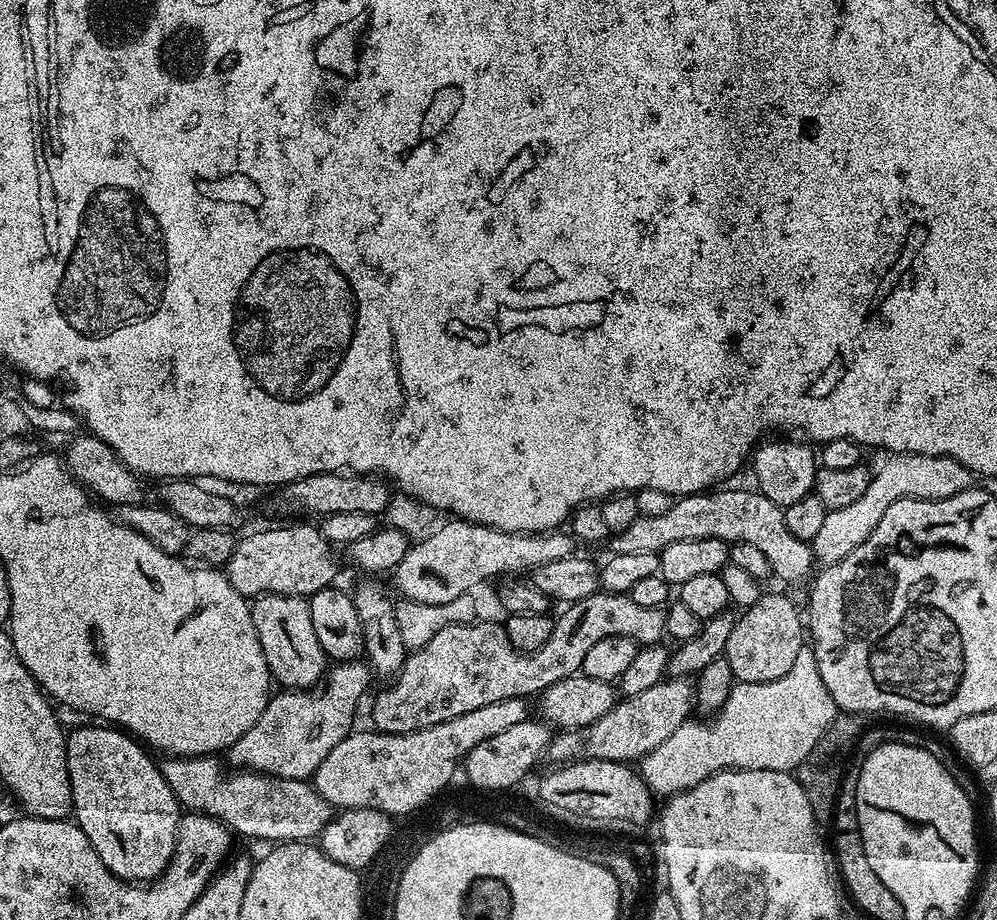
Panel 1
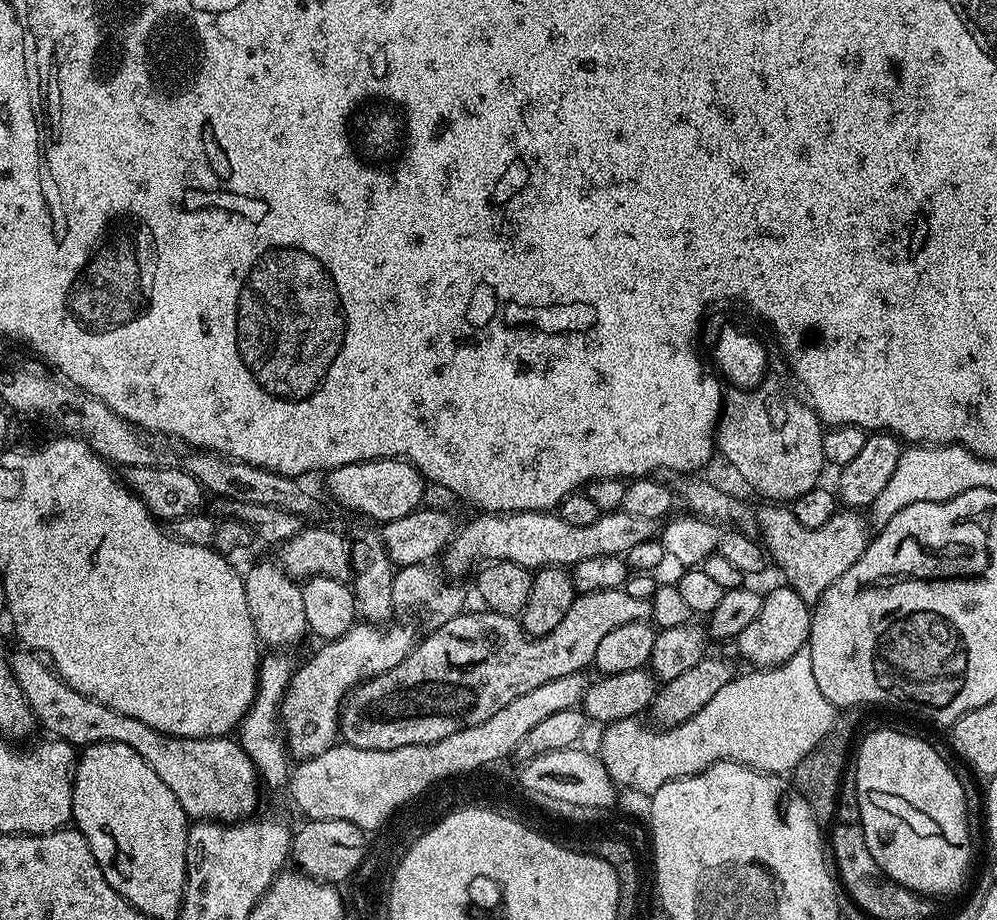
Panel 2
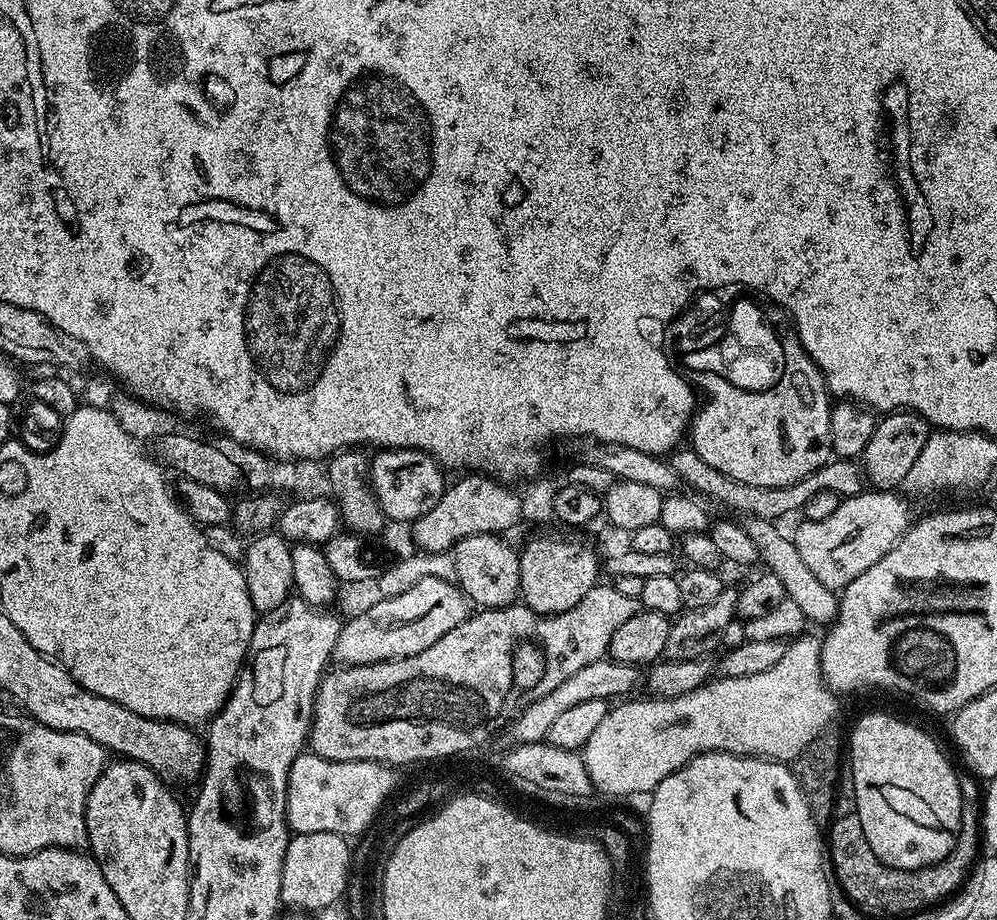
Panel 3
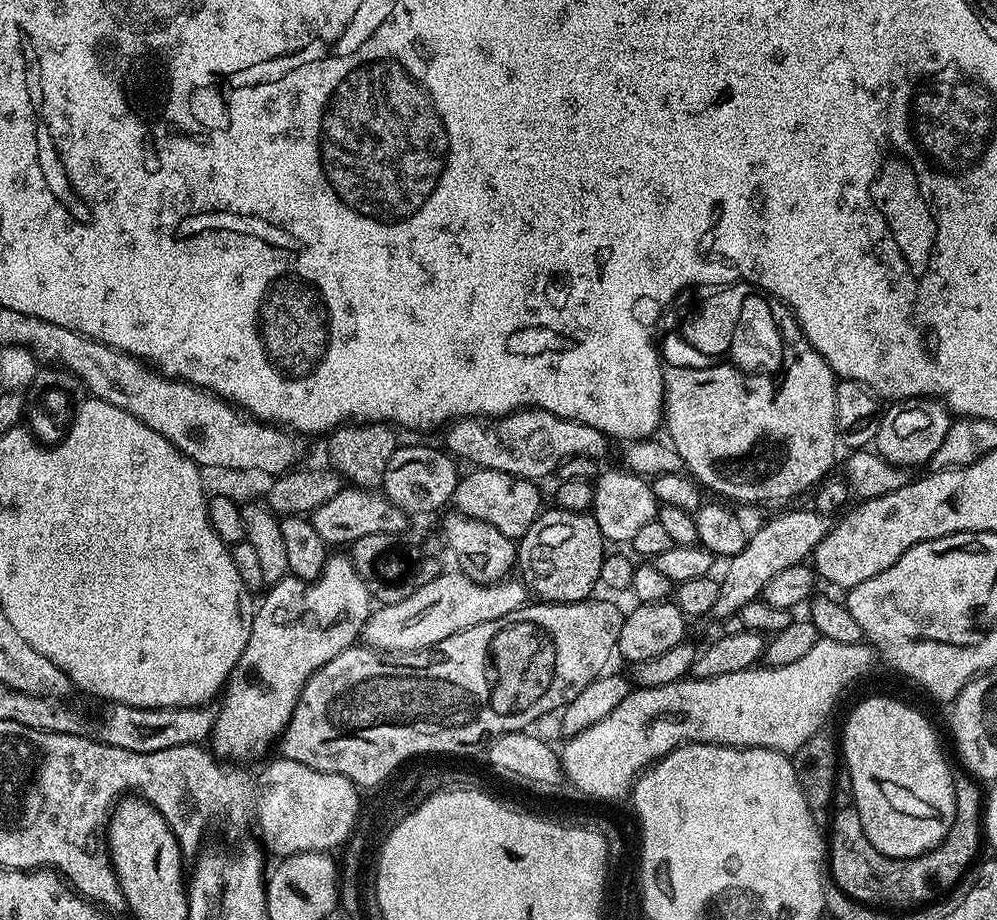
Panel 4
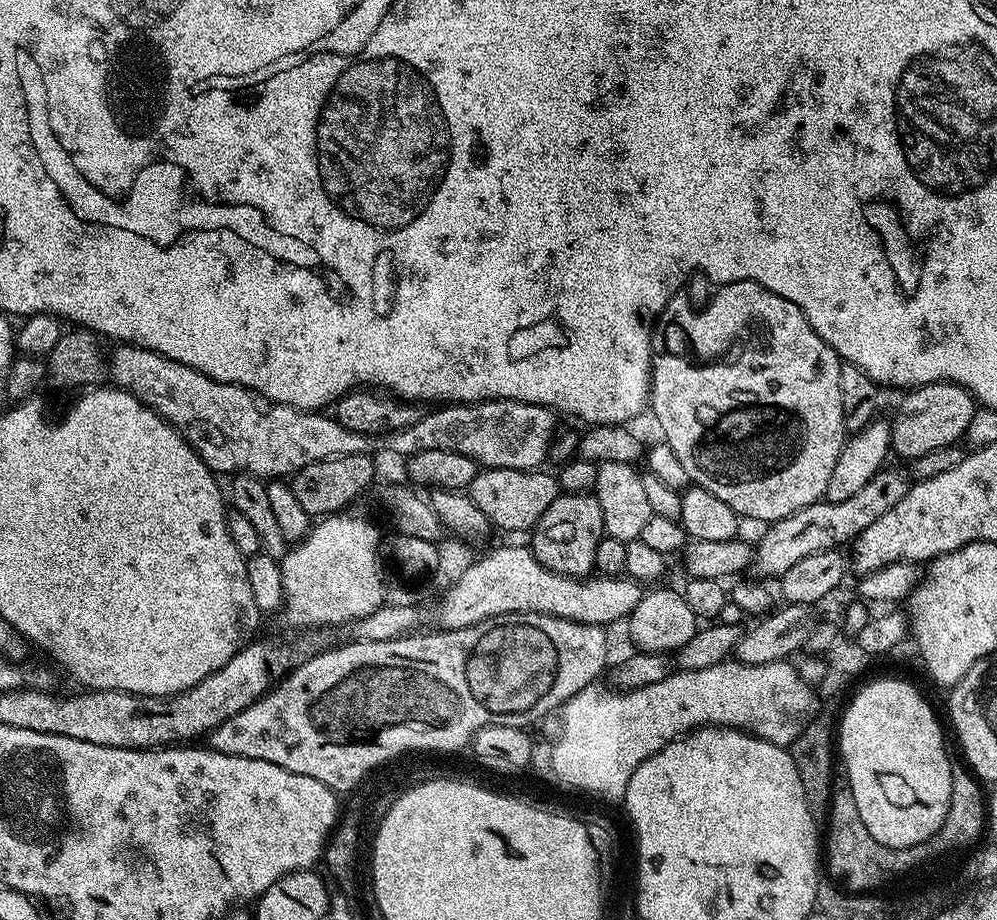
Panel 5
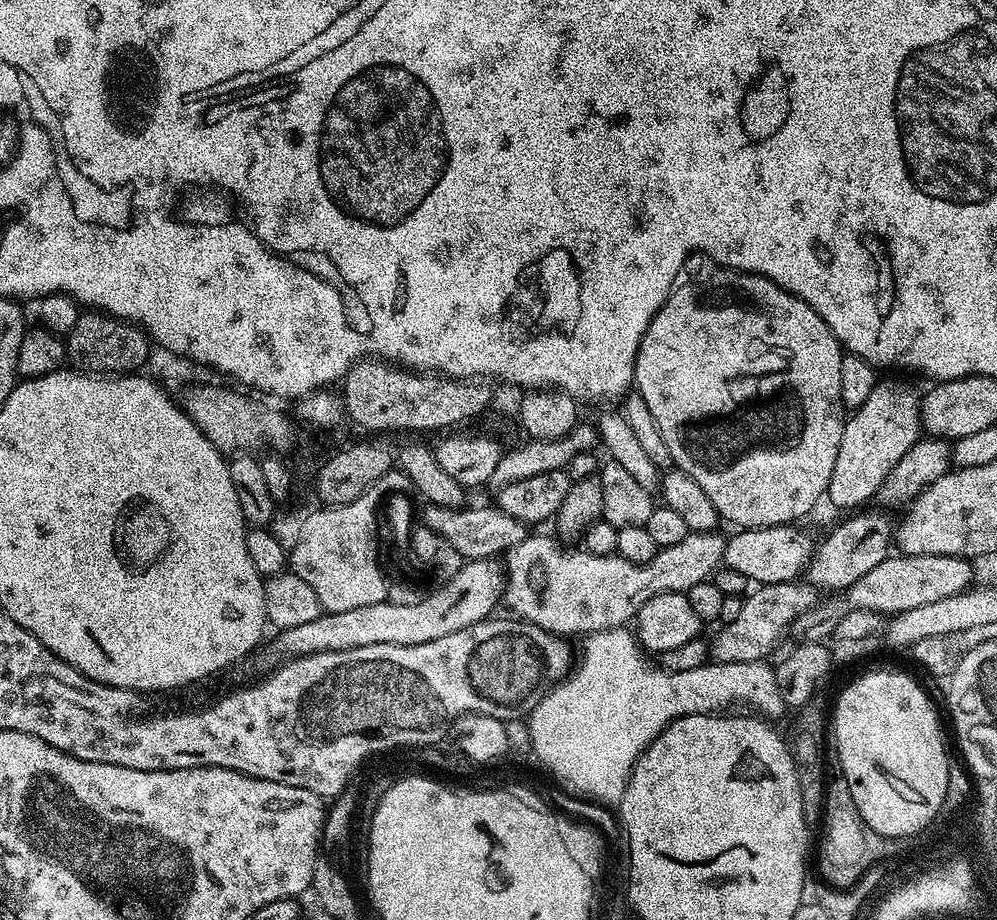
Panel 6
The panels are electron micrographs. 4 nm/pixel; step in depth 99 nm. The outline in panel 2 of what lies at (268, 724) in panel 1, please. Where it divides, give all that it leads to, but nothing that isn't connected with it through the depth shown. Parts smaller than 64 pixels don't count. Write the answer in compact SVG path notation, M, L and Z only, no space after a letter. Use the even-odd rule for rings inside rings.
M357 622L352 625L342 638L321 643L320 649L305 662L297 667L292 675L292 681L288 684L288 695L280 704L280 718L282 727L288 741L288 751L297 761L309 760L337 743L340 736L340 714L353 688L364 681L382 674L386 670L394 670L398 662L402 662L412 653L412 649L418 643L418 635L408 624L389 623L387 626Z

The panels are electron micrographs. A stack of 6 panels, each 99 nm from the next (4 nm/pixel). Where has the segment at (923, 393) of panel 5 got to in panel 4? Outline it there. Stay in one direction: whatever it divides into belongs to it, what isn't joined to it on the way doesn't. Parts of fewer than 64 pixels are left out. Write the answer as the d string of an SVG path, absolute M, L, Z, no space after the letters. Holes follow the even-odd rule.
M929 397L899 401L890 407L881 415L875 451L896 467L914 468L929 463L949 432L951 413L939 400Z

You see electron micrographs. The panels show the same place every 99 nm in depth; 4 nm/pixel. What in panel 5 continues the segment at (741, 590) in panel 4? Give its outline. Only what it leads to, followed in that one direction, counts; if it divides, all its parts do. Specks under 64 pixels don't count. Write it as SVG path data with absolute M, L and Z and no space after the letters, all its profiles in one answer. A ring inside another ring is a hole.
M885 466L862 486L855 494L844 499L842 502L817 502L790 514L781 520L771 521L768 528L760 536L760 541L754 544L754 569L755 575L760 578L773 576L779 578L783 576L794 562L802 562L810 554L818 554L829 550L839 549L840 544L855 541L866 526L873 522L878 522L886 510L894 510L898 502L907 494L910 484L907 479L903 480L891 466Z

